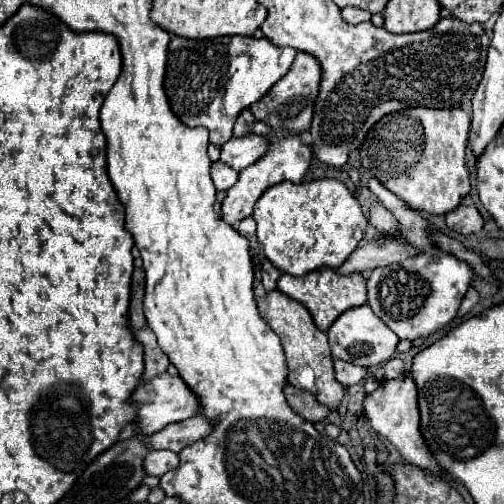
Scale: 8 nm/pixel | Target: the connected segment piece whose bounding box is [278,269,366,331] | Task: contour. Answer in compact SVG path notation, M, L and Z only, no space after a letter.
M316 269L312 273L306 273L302 277L292 277L292 275L282 275L278 279L278 289L286 293L288 297L300 301L312 315L314 323L318 325L320 331L328 331L328 327L342 315L346 309L360 307L366 303L366 279L360 273L350 273L350 275L340 275L334 269Z

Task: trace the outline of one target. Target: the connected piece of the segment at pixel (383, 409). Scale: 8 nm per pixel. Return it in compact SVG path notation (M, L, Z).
M400 375L398 379L390 379L390 381L382 381L380 387L366 395L364 399L364 413L370 419L370 425L374 427L374 431L388 439L400 453L402 457L412 463L418 465L422 469L428 469L436 475L444 475L444 469L436 463L436 459L432 457L428 445L424 443L424 437L420 435L420 409L418 409L418 391L416 391L416 383L412 379L412 375Z

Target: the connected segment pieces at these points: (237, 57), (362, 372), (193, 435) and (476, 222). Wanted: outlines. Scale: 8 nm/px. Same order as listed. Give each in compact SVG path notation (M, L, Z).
M172 37L168 45L164 91L172 113L186 127L206 127L210 131L210 143L222 145L232 137L232 125L240 111L260 101L270 87L284 77L294 57L296 51L292 47L276 47L264 37Z
M336 359L336 361L334 361L334 377L336 377L336 381L338 381L340 385L350 387L350 385L356 385L358 381L362 381L362 379L366 377L366 369Z
M194 415L190 419L170 423L162 431L150 435L146 439L146 447L150 451L168 449L178 453L184 449L184 445L192 443L192 439L202 439L204 435L208 435L208 419L200 419L200 415Z
M470 205L470 207L456 207L454 211L450 211L448 219L446 219L446 225L456 233L472 235L472 233L482 229L484 221L482 221L478 209L474 205Z

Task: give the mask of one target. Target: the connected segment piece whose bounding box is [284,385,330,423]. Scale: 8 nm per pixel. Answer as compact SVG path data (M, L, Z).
M286 385L284 391L286 391L286 399L288 399L288 403L292 405L292 409L294 409L300 417L304 417L306 421L310 421L310 423L320 423L320 421L324 421L324 419L328 417L330 409L328 409L328 407L322 409L322 403L318 403L318 399L316 399L310 391L296 389L296 387L292 387L292 385Z

